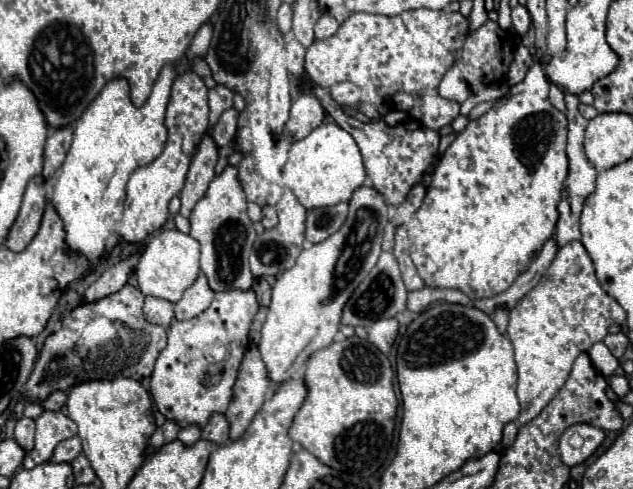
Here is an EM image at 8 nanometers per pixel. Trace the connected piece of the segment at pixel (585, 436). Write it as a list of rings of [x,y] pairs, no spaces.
[[[574,424],[560,438],[560,456],[566,466],[582,464],[604,440],[604,430],[592,424]]]

